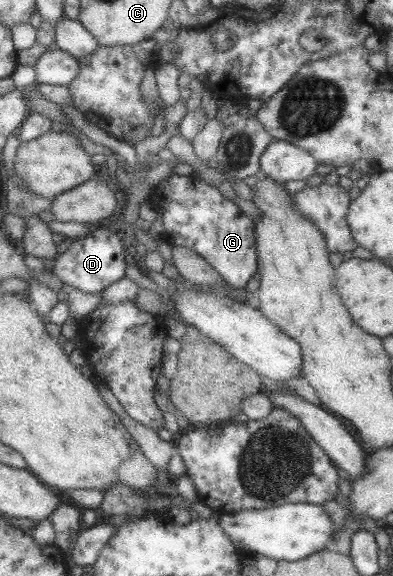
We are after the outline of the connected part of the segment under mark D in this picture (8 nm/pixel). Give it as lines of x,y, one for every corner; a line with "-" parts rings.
102,227
92,231
84,239
75,240
68,250
60,252
52,265
52,270
62,283
72,285
74,289
84,293
98,293
125,276
127,263
124,253
129,249
130,244
122,245
122,239
116,233

